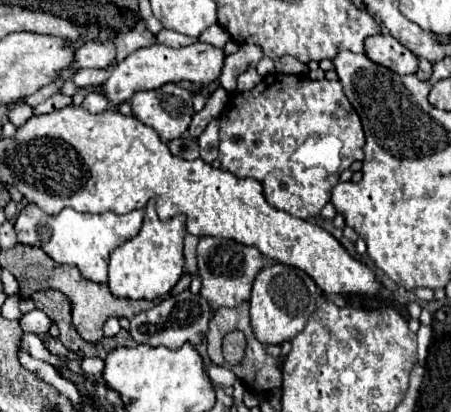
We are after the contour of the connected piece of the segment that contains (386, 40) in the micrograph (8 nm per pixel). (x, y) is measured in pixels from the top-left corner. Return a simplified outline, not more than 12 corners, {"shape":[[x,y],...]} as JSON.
{"shape":[[390,34],[366,40],[366,56],[394,70],[416,74],[418,56]]}

